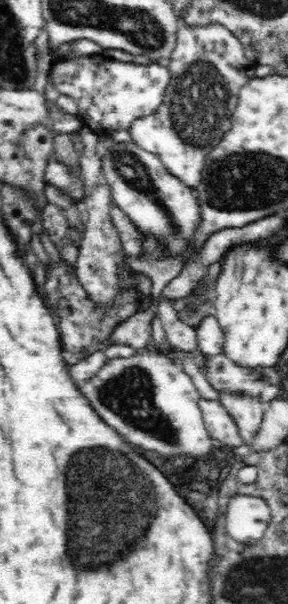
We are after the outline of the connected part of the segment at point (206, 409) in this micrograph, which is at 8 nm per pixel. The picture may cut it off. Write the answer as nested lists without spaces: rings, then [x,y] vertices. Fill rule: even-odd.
[[[200,397],[198,404],[212,438],[228,446],[242,445],[242,439],[240,439],[240,435],[236,431],[236,423],[234,423],[232,415],[221,402]]]

